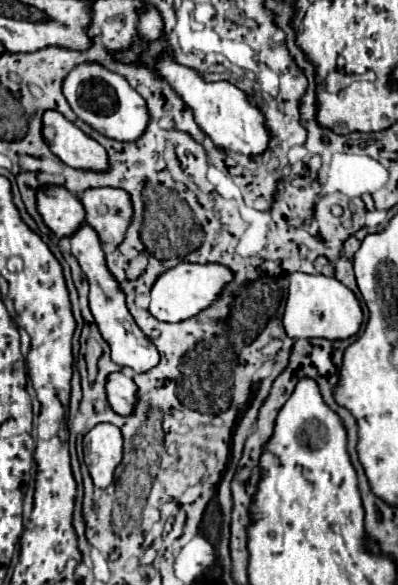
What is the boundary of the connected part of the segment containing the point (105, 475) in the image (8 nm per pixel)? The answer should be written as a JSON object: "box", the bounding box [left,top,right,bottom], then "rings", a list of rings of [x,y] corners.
{"box":[84,423,122,487],"rings":[[[98,423],[84,435],[84,463],[96,487],[108,487],[122,459],[122,433],[116,425]]]}

